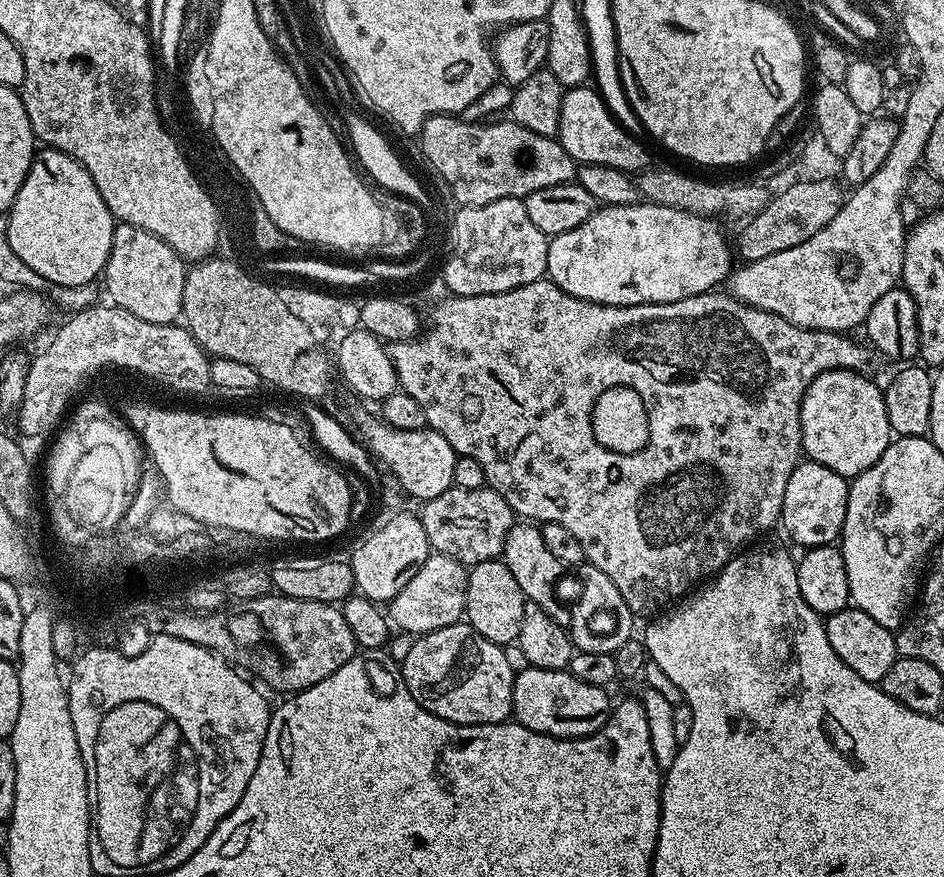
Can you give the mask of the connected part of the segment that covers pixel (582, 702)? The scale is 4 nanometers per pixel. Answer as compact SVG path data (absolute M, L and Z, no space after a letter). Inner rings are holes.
M529 666L516 673L514 678L512 716L515 723L547 736L560 736L563 740L589 736L597 732L608 721L608 716L612 713L614 700L608 697L608 691L607 687L599 688L590 682L582 682L582 678L573 676L568 670L542 670Z

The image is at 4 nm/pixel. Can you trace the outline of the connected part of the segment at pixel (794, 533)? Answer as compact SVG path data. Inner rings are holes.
M810 459L797 464L790 474L790 482L786 482L786 498L782 498L780 511L782 528L784 524L788 540L807 549L817 548L819 544L836 544L846 522L848 486L849 481L845 477Z

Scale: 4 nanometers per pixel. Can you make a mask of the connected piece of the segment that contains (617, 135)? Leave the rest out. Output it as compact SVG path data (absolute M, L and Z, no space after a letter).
M581 86L565 91L561 98L561 118L558 133L560 144L577 165L612 166L627 174L636 174L649 167L648 152L635 135L628 133L608 111L595 87Z

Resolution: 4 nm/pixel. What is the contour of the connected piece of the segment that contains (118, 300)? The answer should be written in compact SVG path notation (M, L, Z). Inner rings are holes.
M117 223L112 229L112 245L102 273L111 303L130 310L138 318L155 324L175 324L181 319L185 261L170 245L138 226Z

